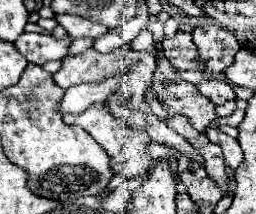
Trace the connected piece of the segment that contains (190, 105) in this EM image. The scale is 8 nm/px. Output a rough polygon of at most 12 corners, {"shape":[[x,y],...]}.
{"shape":[[157,55],[153,91],[169,115],[197,131],[217,119],[197,85],[179,79]]}

